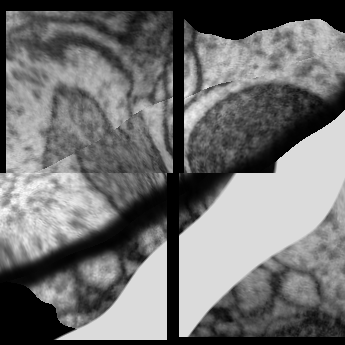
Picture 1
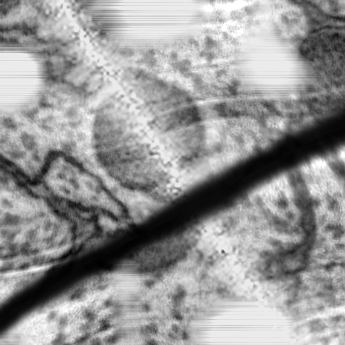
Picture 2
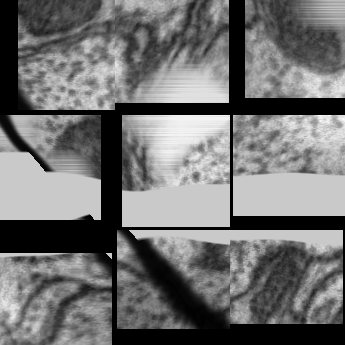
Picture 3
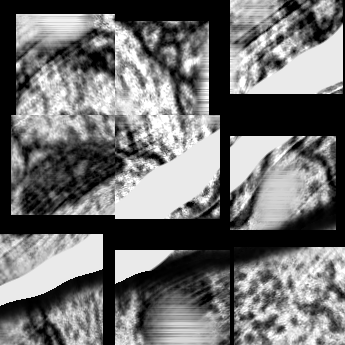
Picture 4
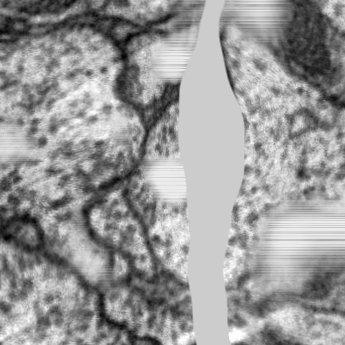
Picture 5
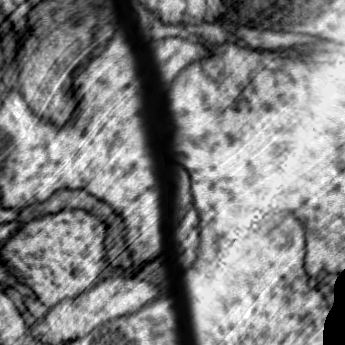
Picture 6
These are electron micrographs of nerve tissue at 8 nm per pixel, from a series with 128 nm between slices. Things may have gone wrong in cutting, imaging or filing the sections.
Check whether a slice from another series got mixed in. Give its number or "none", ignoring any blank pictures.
4

